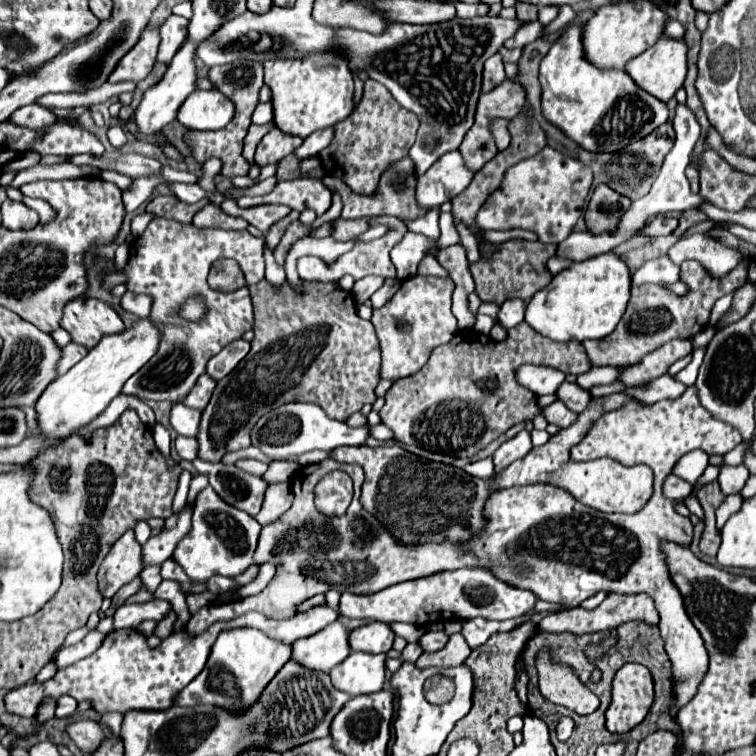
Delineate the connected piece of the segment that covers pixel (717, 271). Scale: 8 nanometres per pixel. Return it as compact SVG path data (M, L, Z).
M692 233L682 237L674 247L670 247L668 255L678 265L686 259L696 259L708 267L712 275L724 275L726 271L732 271L744 259L740 251L710 239L706 233Z

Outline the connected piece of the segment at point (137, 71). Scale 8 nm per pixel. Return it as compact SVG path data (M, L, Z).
M146 27L138 39L138 43L118 61L116 69L110 73L108 81L142 81L156 63L156 51L158 51L160 35L158 29Z

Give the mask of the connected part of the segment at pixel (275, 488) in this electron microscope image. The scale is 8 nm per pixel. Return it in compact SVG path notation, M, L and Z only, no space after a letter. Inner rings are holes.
M272 483L270 491L266 491L266 499L262 505L262 511L256 515L256 521L260 525L268 525L276 519L280 519L282 513L286 513L292 505L292 489L288 483Z

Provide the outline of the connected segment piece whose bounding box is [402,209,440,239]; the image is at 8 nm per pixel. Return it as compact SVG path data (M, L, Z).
M430 209L424 217L412 219L412 221L402 221L406 225L408 231L412 233L420 233L426 235L428 239L438 239L440 237L440 229L438 229L438 209Z

